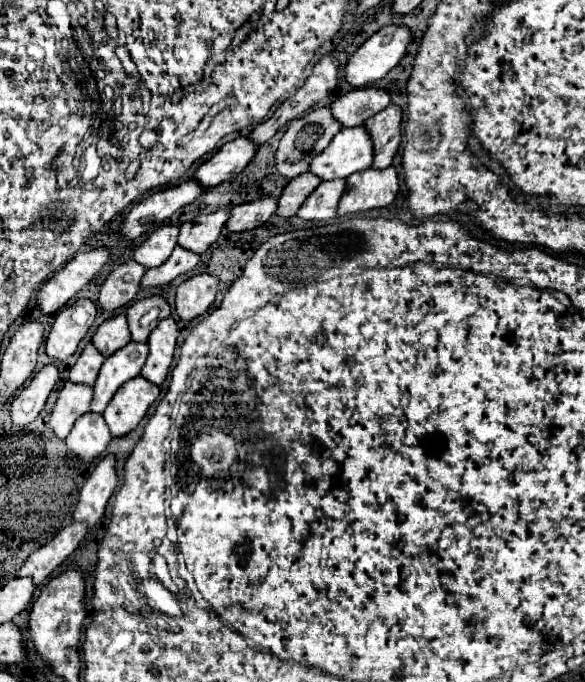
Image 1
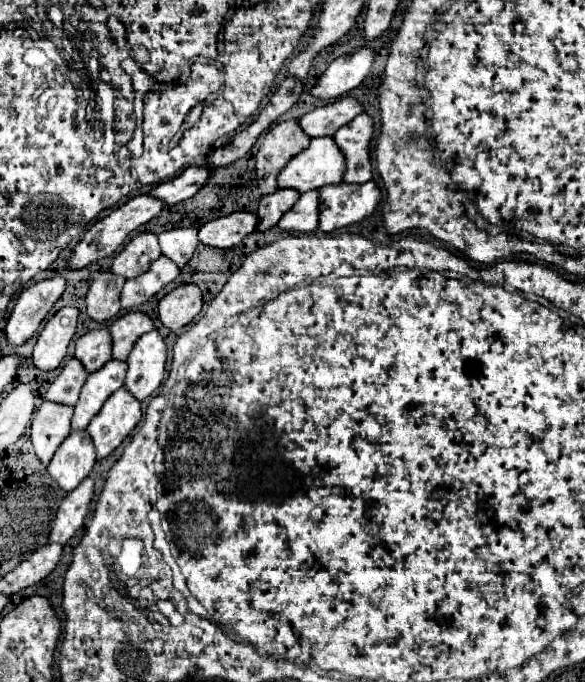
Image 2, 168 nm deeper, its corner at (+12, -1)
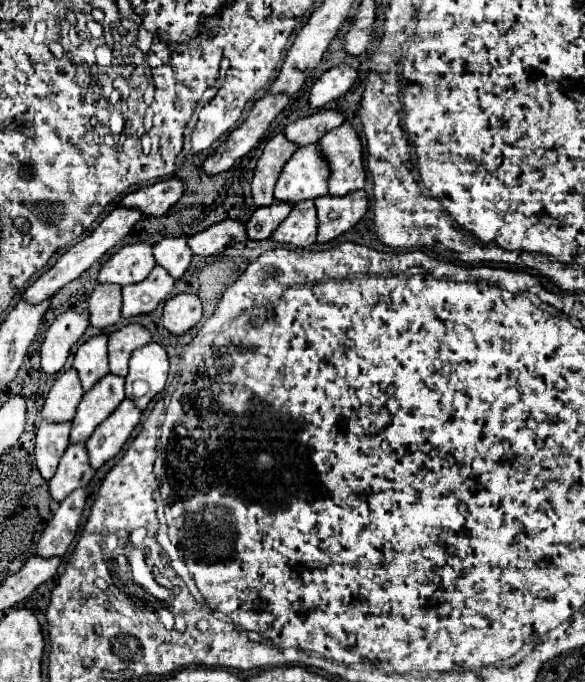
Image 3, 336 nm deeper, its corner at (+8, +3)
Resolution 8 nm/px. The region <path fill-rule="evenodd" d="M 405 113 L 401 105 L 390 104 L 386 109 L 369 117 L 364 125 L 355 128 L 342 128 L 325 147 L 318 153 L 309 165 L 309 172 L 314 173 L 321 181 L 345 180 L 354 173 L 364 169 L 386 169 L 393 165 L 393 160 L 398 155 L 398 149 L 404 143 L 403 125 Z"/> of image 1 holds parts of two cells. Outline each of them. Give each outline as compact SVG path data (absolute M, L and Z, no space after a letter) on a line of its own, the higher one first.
M390 104L364 122L373 144L372 168L386 169L393 165L394 157L399 154L398 149L404 143L404 121L405 113L401 105Z
M364 125L355 128L342 128L325 147L321 153L318 153L309 165L309 172L314 173L321 181L345 180L354 173L372 168L373 162L373 144L369 138Z

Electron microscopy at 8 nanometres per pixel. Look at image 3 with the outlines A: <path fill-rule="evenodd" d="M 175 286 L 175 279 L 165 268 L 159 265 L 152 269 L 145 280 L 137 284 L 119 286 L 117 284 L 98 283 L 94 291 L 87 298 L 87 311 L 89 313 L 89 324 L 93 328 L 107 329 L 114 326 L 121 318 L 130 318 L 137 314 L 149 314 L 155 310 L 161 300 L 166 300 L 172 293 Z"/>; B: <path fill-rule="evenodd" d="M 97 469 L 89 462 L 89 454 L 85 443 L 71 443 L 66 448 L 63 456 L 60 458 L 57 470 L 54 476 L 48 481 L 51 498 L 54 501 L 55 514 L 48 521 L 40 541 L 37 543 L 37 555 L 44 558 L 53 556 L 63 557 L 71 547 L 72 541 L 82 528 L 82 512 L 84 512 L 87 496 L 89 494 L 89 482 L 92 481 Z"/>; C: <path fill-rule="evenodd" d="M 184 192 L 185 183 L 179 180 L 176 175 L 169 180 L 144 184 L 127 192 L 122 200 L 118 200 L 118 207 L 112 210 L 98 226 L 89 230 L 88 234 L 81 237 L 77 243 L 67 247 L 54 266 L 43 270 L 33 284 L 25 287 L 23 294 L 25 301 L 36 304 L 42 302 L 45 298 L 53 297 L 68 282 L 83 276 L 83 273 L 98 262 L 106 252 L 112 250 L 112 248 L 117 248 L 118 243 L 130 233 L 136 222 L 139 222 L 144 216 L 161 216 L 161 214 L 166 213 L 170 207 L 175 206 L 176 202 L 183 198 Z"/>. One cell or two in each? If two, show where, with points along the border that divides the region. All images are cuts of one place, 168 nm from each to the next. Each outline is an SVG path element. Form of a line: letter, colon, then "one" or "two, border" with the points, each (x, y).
A: two, border (122, 286), (122, 305), (120, 310), (122, 317)
B: two, border (87, 490), (84, 487), (78, 487), (56, 504)
C: two, border (118, 206), (136, 207), (144, 215)

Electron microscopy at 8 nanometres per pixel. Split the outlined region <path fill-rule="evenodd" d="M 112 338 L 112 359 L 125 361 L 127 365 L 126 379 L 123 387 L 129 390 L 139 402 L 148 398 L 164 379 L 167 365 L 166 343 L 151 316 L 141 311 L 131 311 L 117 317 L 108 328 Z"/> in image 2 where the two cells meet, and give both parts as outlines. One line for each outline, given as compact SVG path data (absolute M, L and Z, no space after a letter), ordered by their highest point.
M131 311L117 317L108 328L112 338L112 359L126 361L138 338L155 330L151 316L141 311Z
M158 330L138 338L126 359L127 373L123 387L139 402L148 398L164 379L167 365L166 343Z

